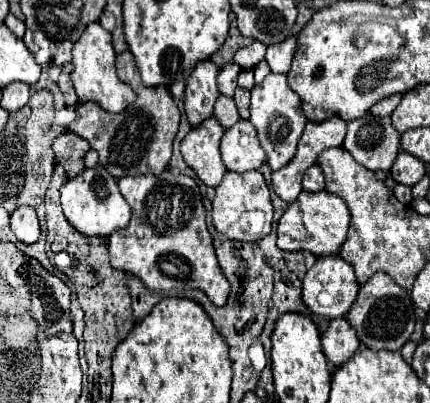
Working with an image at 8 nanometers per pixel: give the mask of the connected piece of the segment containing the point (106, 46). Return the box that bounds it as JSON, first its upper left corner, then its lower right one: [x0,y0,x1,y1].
[72,23,136,113]

